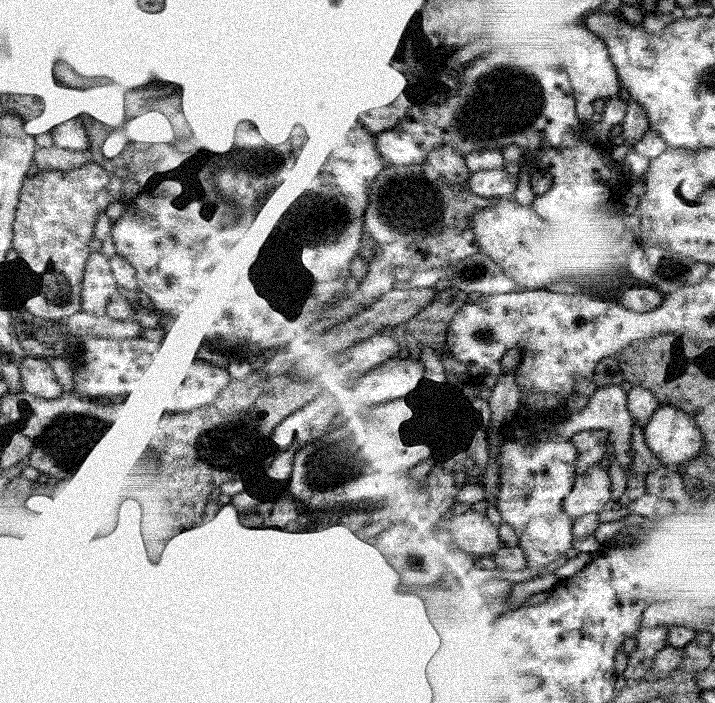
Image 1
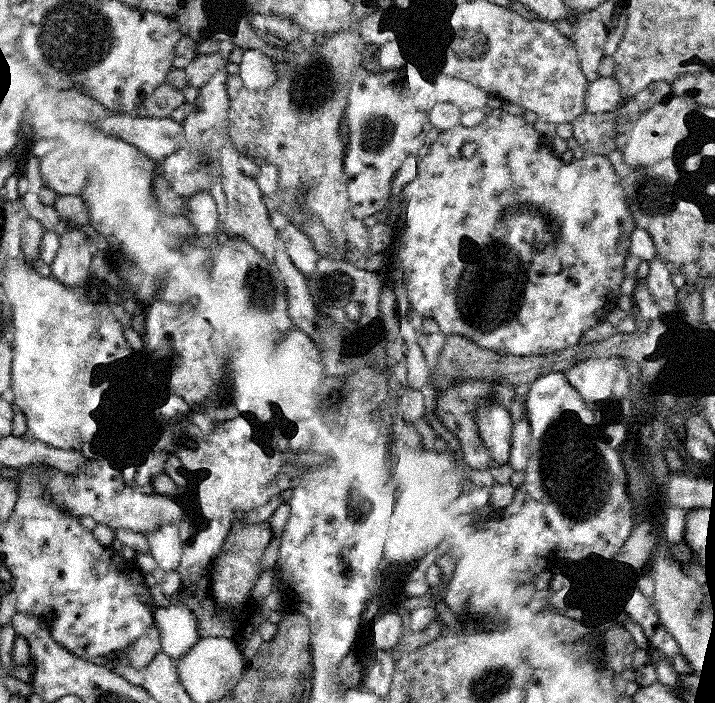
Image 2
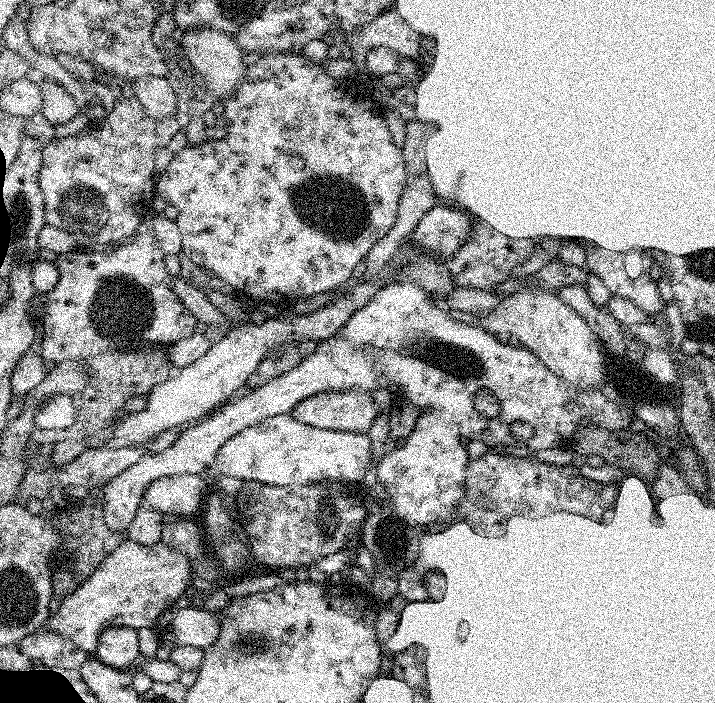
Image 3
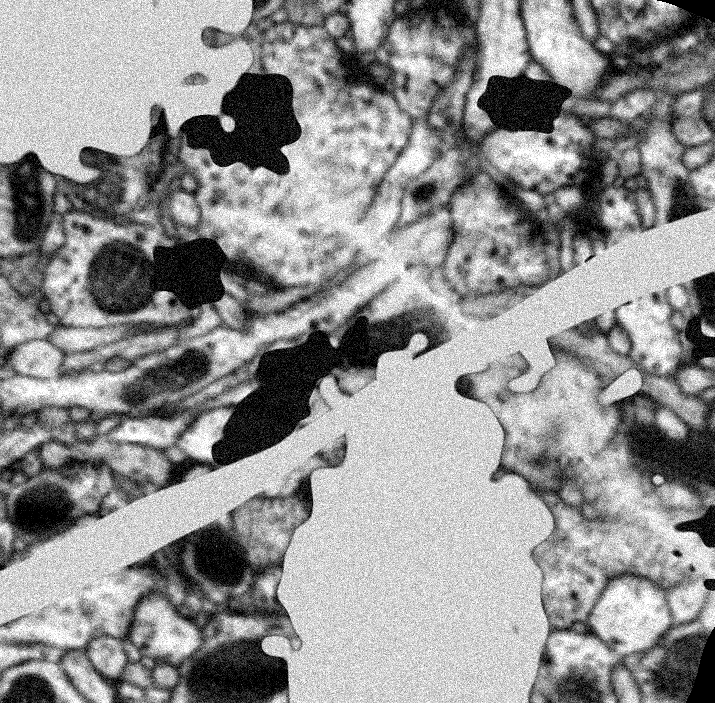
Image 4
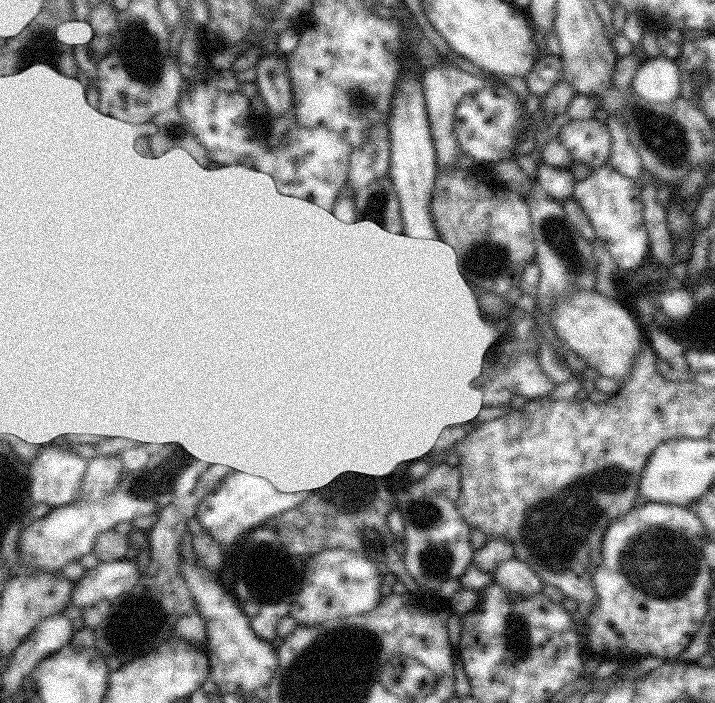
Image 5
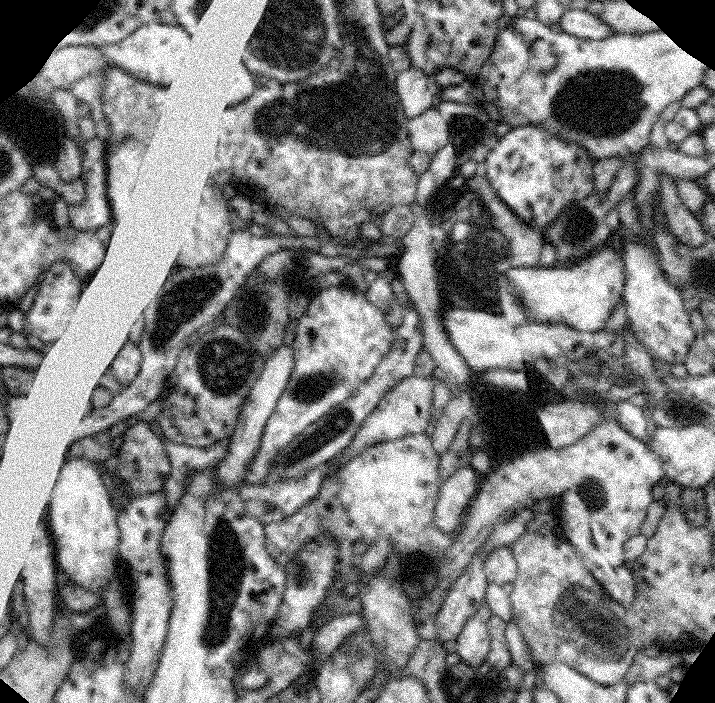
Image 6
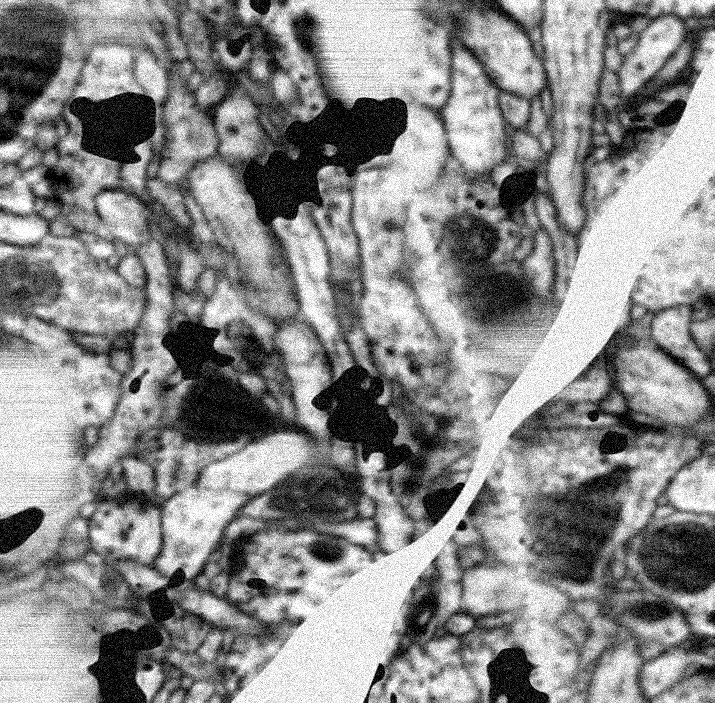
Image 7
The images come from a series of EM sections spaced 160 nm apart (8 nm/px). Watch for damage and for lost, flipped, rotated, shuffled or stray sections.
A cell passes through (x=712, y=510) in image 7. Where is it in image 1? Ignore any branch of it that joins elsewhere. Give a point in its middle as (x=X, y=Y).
(x=672, y=435)

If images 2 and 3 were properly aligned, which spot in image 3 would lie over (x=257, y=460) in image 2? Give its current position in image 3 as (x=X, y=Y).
(x=425, y=465)

